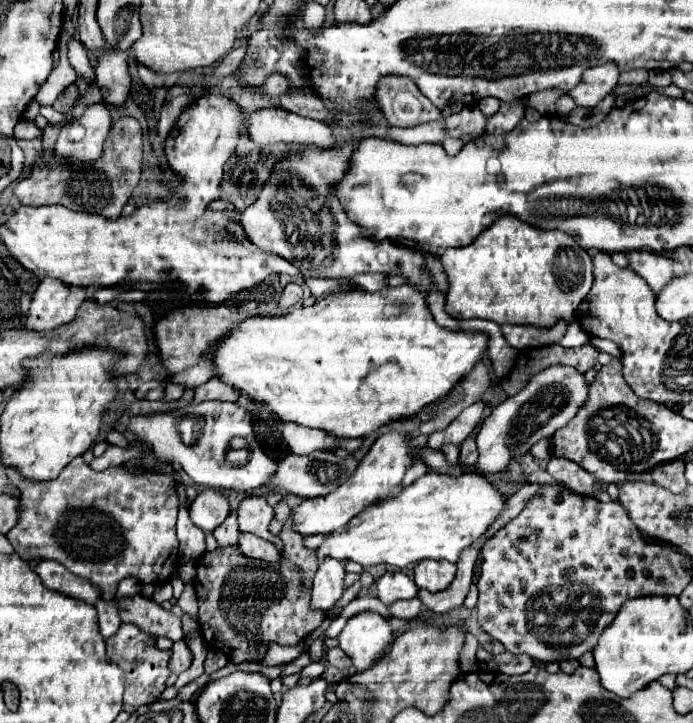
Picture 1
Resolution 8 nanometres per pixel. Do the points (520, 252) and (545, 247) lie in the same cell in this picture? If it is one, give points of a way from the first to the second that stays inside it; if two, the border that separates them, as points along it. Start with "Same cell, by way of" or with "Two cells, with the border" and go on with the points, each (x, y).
Same cell, by way of (534, 259)

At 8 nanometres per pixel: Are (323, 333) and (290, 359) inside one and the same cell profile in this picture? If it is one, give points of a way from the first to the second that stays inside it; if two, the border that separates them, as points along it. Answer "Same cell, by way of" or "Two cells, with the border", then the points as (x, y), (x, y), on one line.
Same cell, by way of (307, 341)

